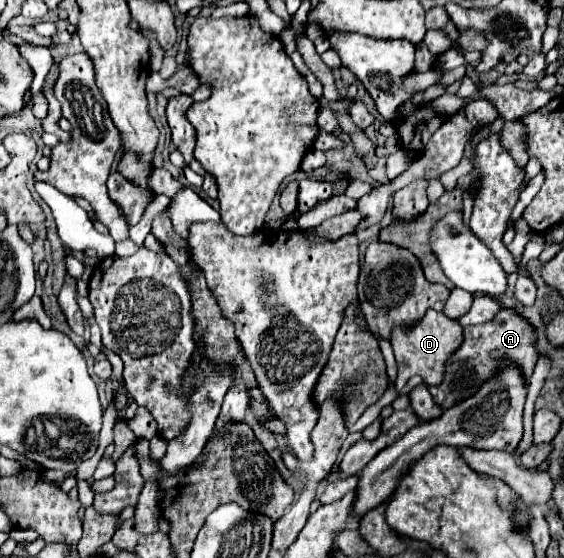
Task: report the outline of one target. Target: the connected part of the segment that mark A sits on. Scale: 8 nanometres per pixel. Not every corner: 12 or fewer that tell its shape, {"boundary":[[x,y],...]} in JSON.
{"boundary":[[512,309],[464,329],[442,385],[442,409],[468,399],[510,361],[528,381],[532,325]]}

